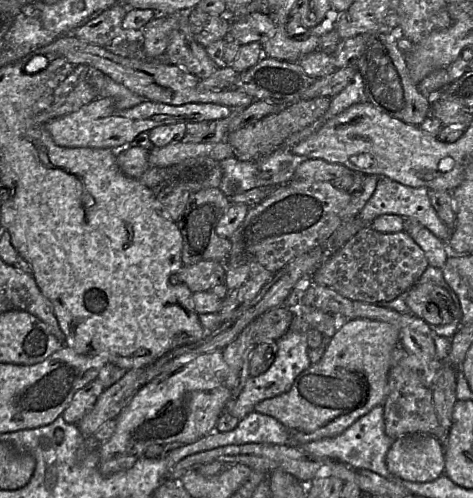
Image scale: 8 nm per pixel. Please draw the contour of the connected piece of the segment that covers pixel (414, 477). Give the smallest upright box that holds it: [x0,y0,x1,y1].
[386,434,445,482]

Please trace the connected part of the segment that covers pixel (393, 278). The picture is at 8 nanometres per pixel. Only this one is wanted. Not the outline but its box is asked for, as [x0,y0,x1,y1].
[311,226,429,304]

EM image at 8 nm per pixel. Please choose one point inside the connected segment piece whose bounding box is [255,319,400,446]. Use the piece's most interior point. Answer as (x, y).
(351, 378)

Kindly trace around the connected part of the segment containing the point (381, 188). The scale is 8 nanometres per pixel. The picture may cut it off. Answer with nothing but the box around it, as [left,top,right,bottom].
[357,177,451,243]

